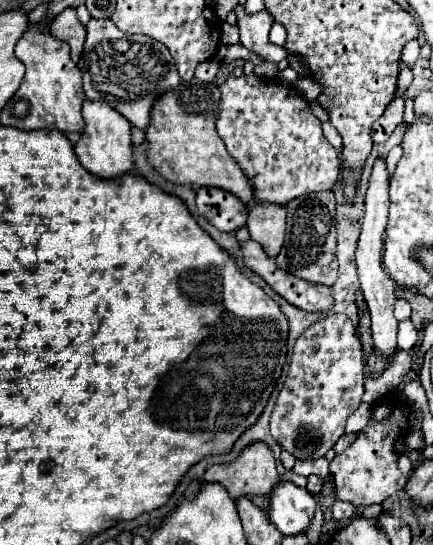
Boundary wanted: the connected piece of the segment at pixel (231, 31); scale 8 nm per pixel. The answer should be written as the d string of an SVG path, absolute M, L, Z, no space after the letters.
M227 22L221 26L223 34L221 34L221 42L223 44L239 44L239 34L237 34L237 24L229 26Z

